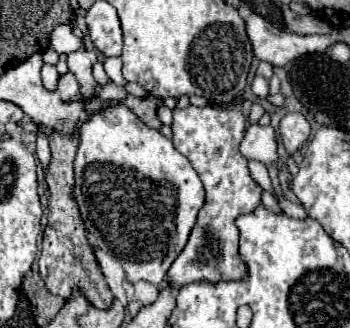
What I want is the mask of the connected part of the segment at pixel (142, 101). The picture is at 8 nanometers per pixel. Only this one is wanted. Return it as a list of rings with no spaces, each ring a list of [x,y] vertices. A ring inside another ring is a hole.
[[[128,96],[126,100],[122,100],[122,104],[126,104],[144,124],[148,124],[150,128],[160,128],[162,122],[156,116],[156,108],[162,104],[160,98],[148,96],[148,98],[136,98],[136,96]]]

